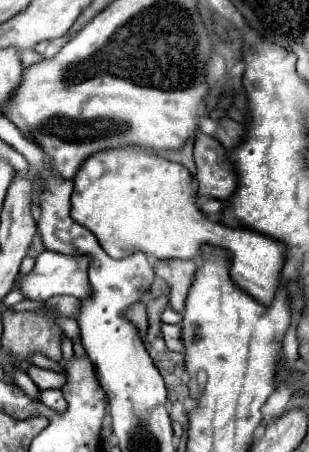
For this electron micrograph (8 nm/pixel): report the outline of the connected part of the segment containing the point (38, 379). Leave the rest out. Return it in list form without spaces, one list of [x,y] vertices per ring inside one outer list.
[[[28,366],[26,374],[32,378],[32,382],[40,390],[46,390],[46,388],[62,388],[64,382],[66,382],[66,376],[64,374],[56,374],[52,370],[42,370],[38,366]]]

